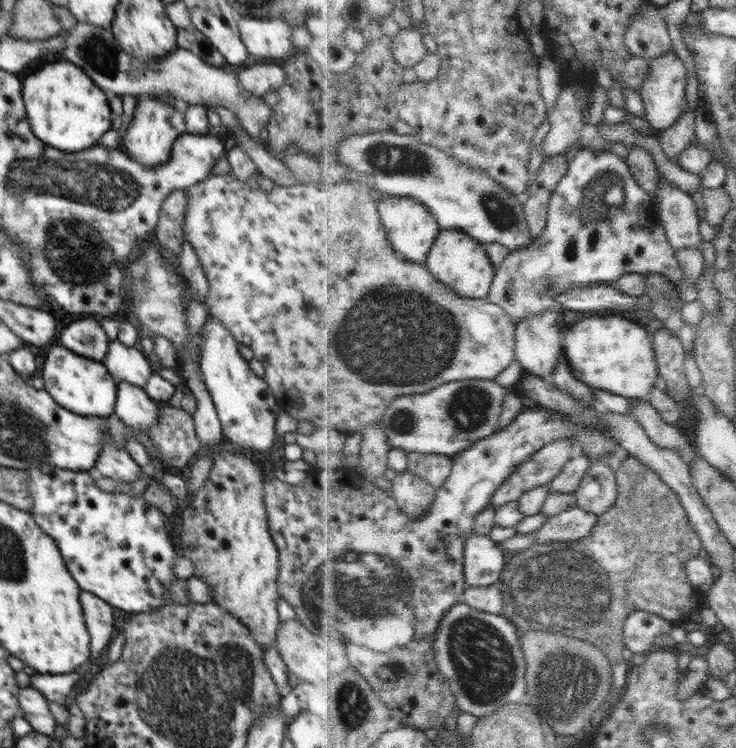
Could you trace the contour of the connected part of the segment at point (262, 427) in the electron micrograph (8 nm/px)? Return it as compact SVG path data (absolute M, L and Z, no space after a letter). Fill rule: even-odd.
M207 313L199 344L200 377L213 400L223 436L241 452L268 454L276 442L276 418L281 412L264 378L251 369L251 362L238 353L239 343L213 314Z

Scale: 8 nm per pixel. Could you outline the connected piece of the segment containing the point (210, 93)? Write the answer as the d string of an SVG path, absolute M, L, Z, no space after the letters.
M80 20L74 27L62 34L66 41L66 48L60 50L56 56L62 56L62 60L72 62L78 68L82 68L104 92L108 92L108 96L122 97L130 94L136 97L144 94L171 94L176 97L180 106L227 106L252 140L261 142L260 130L267 128L273 109L263 97L256 98L241 94L237 75L228 69L209 65L193 52L179 47L162 58L138 60L121 49L111 29L100 28Z

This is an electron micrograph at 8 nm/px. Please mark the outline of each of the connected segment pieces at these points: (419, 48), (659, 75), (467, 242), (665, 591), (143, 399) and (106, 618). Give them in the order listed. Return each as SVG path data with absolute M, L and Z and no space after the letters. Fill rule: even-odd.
M420 28L402 29L393 44L395 58L404 68L418 66L428 55L424 44L424 33Z
M672 50L660 58L653 59L649 77L641 86L640 93L644 97L648 120L656 130L656 134L662 134L668 130L684 114L689 105L688 92L690 90L688 68L684 60L678 56L678 52Z
M442 229L437 245L431 250L426 264L438 279L468 298L489 298L497 278L498 269L489 256L487 245L463 229Z
M624 454L622 458L622 466L617 471L618 483L620 483L619 499L616 504L605 512L603 515L599 515L599 523L593 530L593 533L586 538L575 541L556 541L554 543L534 543L529 549L519 551L509 562L509 566L503 574L503 593L505 600L504 615L510 617L513 622L522 627L523 630L538 630L545 632L559 632L565 633L572 637L579 637L580 639L590 639L592 644L598 645L607 655L613 663L614 670L614 689L613 694L610 695L610 701L602 707L602 711L594 718L592 726L597 725L597 729L608 718L611 712L623 701L625 692L627 691L629 684L629 675L633 665L631 662L624 658L624 648L627 646L625 641L625 626L627 620L631 614L638 612L639 610L649 610L650 612L657 612L658 614L666 617L666 620L672 621L676 624L684 624L687 621L692 621L691 614L700 612L701 599L706 595L707 591L703 592L694 586L694 583L689 577L685 562L689 562L693 558L696 558L702 550L703 542L700 538L700 533L696 530L694 524L690 520L687 508L683 505L681 496L666 483L663 478L647 464L644 464L636 456Z
M117 380L117 399L114 412L121 421L147 434L147 430L157 421L158 408L142 387Z
M84 590L80 593L79 601L91 636L91 656L98 657L111 644L117 632L113 606Z

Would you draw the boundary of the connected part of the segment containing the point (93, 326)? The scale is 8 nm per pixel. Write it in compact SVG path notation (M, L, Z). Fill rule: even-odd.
M94 319L74 320L60 332L60 345L65 346L68 350L79 354L80 356L101 361L108 352L110 338L106 334L106 328L102 328L100 324L96 324Z

